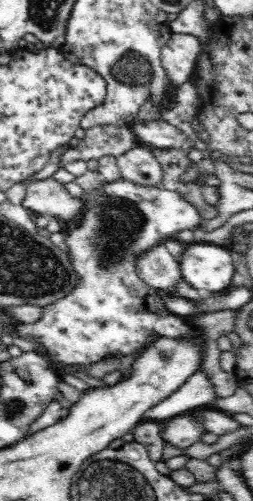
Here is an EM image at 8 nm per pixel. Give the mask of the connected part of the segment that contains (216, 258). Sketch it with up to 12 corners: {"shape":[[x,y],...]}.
{"shape":[[191,242],[178,259],[192,288],[233,285],[234,259],[220,245]]}

